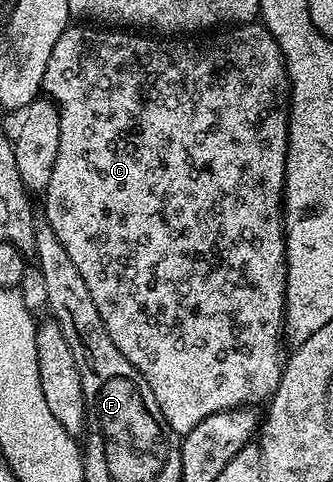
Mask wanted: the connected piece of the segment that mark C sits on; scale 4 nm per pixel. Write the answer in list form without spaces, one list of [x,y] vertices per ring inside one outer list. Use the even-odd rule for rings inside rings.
[[[248,22],[238,30],[219,30],[214,34],[200,35],[198,38],[167,38],[164,39],[167,40],[164,44],[159,40],[150,40],[147,37],[150,35],[147,34],[132,34],[127,30],[104,30],[99,26],[87,27],[91,28],[69,26],[64,30],[61,38],[57,38],[57,46],[53,46],[53,54],[49,54],[49,62],[45,66],[42,91],[55,101],[61,118],[61,142],[57,146],[57,162],[53,162],[53,178],[49,178],[49,186],[45,193],[45,199],[47,199],[45,223],[51,227],[53,234],[57,234],[69,258],[73,258],[73,263],[77,266],[81,278],[85,278],[85,286],[89,286],[93,294],[93,306],[97,306],[97,314],[101,314],[101,322],[109,338],[113,338],[113,346],[117,346],[117,350],[125,354],[127,361],[141,373],[145,382],[149,382],[149,390],[153,390],[153,398],[157,398],[157,406],[161,406],[161,414],[165,422],[169,422],[169,426],[177,434],[186,434],[193,430],[193,426],[197,426],[197,422],[205,422],[205,418],[218,412],[227,412],[230,408],[255,406],[258,400],[270,401],[283,373],[285,363],[283,311],[287,297],[287,247],[283,237],[283,179],[287,161],[287,123],[291,109],[287,67],[273,34],[269,34],[269,30],[259,22]]]

